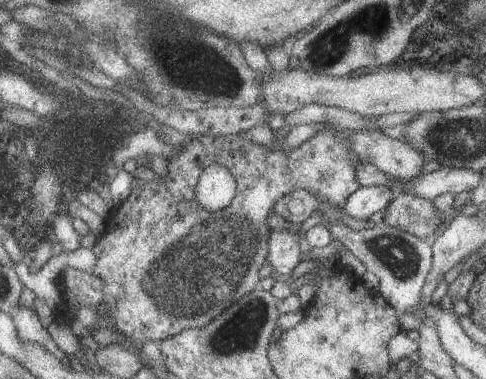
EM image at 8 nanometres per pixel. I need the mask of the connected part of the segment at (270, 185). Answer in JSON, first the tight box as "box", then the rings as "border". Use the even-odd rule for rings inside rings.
{"box":[62,129,425,343],"border":[[[318,129],[318,131],[309,137],[305,142],[303,142],[299,147],[294,149],[278,149],[273,146],[270,149],[263,144],[257,144],[255,140],[247,140],[247,137],[241,136],[241,133],[232,135],[223,135],[222,137],[212,137],[209,135],[195,135],[193,138],[178,150],[172,157],[169,157],[167,168],[170,175],[174,179],[161,182],[160,180],[154,180],[152,182],[145,182],[142,179],[133,179],[133,188],[131,189],[131,194],[129,198],[118,206],[114,206],[113,214],[107,218],[105,221],[105,230],[103,236],[99,242],[94,244],[92,248],[93,252],[97,254],[99,260],[95,263],[95,272],[89,274],[87,272],[81,272],[81,270],[76,270],[75,268],[65,268],[62,272],[63,282],[65,290],[63,291],[64,301],[67,303],[69,310],[77,312],[80,307],[88,306],[101,306],[101,304],[107,304],[113,318],[116,319],[120,332],[123,335],[130,337],[133,341],[137,343],[145,343],[148,341],[159,341],[163,342],[166,339],[177,336],[181,332],[195,328],[207,328],[213,320],[217,320],[223,312],[227,311],[227,308],[231,308],[235,302],[239,302],[241,298],[247,296],[251,292],[254,292],[258,288],[259,284],[259,272],[261,268],[268,263],[269,260],[269,238],[271,238],[271,231],[273,231],[270,226],[267,225],[267,220],[269,220],[269,214],[273,212],[273,206],[275,206],[275,201],[279,198],[283,198],[285,194],[289,192],[296,194],[302,190],[312,190],[318,196],[322,196],[323,199],[327,199],[329,204],[335,205],[339,208],[344,208],[347,204],[347,199],[349,196],[353,195],[355,191],[360,187],[357,177],[354,175],[354,166],[359,162],[371,163],[375,165],[377,170],[380,170],[387,177],[392,179],[403,179],[410,181],[415,177],[420,177],[425,174],[423,172],[423,163],[425,163],[424,156],[415,148],[408,144],[406,141],[399,139],[392,139],[379,130],[367,130],[367,131],[351,131],[345,129],[337,129],[337,132],[333,129],[327,129],[326,132]],[[217,163],[225,165],[238,180],[238,195],[233,199],[233,202],[223,210],[211,212],[209,209],[203,208],[202,205],[198,203],[196,197],[196,186],[200,180],[200,174],[209,166]]]}

